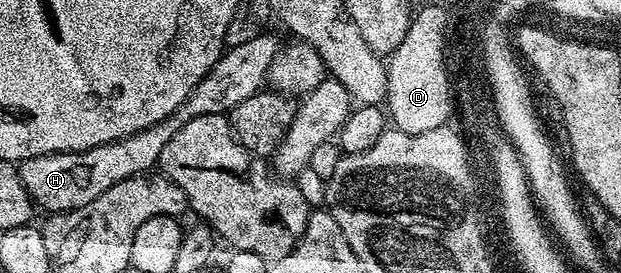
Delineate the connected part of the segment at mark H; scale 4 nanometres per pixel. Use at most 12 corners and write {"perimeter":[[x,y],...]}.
{"perimeter":[[272,32],[228,47],[170,118],[111,144],[19,163],[62,214],[152,171],[187,120],[228,115],[266,85]]}

